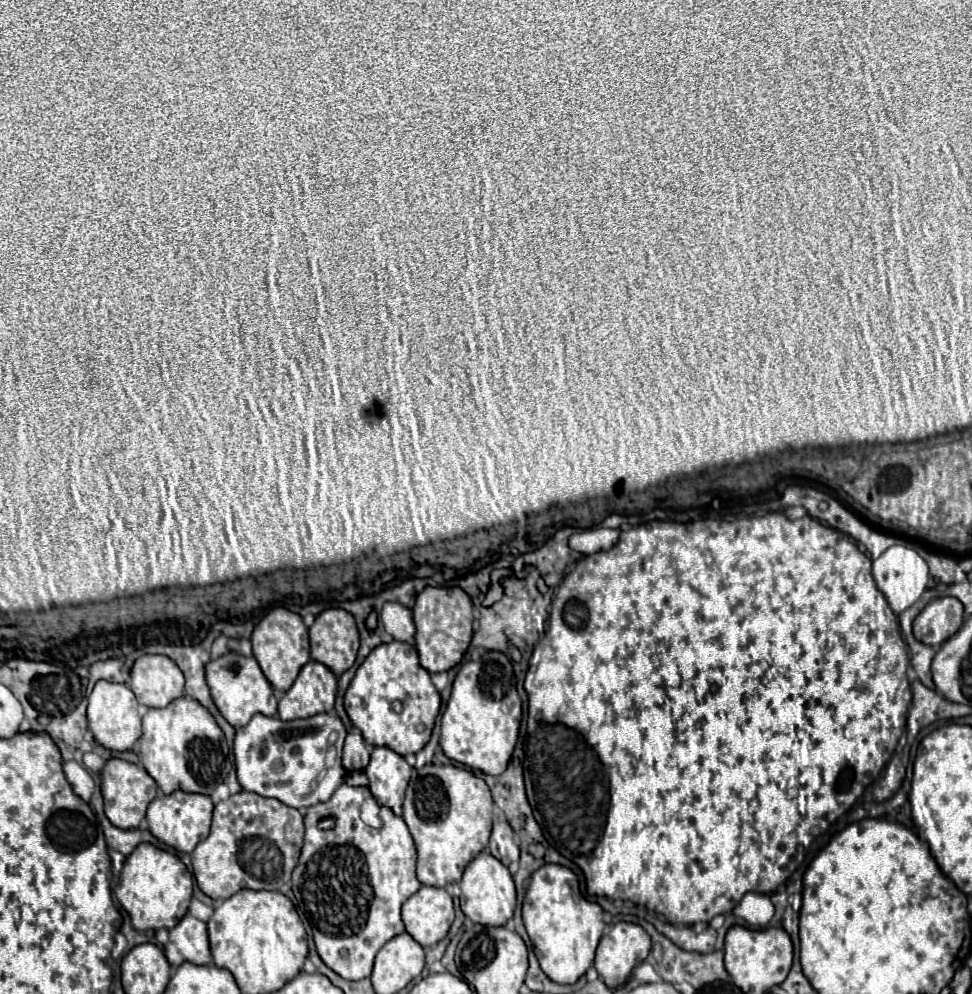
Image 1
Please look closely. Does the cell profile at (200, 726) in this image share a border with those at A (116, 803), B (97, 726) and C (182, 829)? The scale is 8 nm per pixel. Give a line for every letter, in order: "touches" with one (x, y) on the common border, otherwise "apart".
A: touches (150, 776)
B: touches (141, 729)
C: touches (187, 791)

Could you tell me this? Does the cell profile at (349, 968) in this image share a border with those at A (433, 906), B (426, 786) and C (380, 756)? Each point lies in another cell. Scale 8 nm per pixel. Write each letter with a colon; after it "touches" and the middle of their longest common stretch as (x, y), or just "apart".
A: touches (402, 905)
B: touches (415, 848)
C: touches (392, 810)

